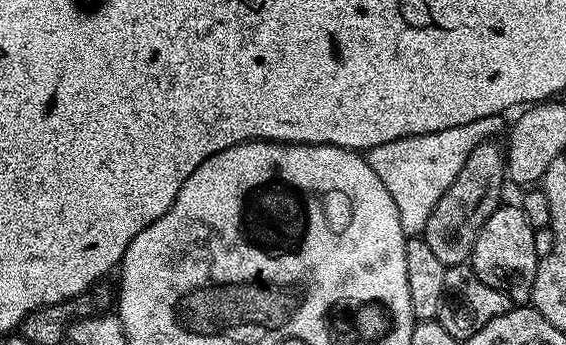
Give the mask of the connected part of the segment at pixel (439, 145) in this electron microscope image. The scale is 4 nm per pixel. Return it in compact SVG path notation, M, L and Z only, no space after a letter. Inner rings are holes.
M499 116L473 120L473 124L445 128L441 132L389 140L389 144L377 144L377 148L366 151L369 168L377 172L381 184L385 184L389 196L393 196L393 204L397 204L397 216L401 216L404 234L422 235L425 224L429 224L429 216L433 216L433 208L437 208L437 200L449 192L469 152L473 152L473 148L482 142L494 139L495 133L502 128L503 121Z

